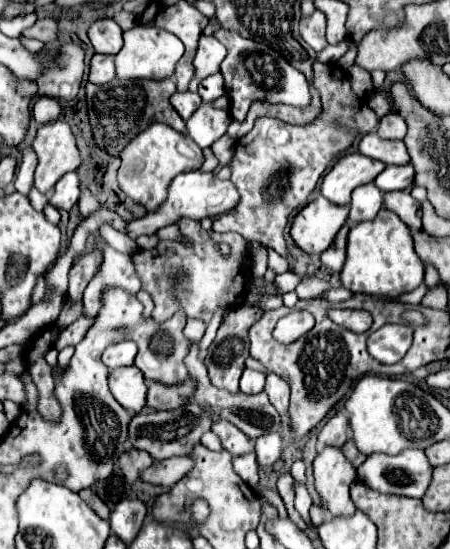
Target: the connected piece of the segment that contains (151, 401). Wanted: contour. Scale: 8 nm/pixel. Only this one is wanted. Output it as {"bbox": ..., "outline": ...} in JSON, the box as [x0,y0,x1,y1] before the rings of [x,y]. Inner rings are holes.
{"bbox":[147,378,195,412],"outline":[[[189,378],[183,386],[161,386],[151,382],[149,384],[149,394],[147,394],[147,406],[155,412],[174,410],[184,406],[191,396],[195,394],[195,382]]]}

